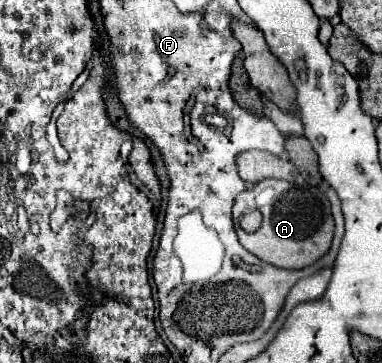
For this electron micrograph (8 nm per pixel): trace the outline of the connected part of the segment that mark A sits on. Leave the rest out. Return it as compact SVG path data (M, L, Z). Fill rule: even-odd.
M271 178L255 184L251 190L245 190L243 194L239 194L235 198L233 222L235 222L239 242L251 254L255 254L257 258L261 258L267 264L273 264L273 266L285 268L285 270L301 270L301 268L311 266L315 260L323 258L331 248L333 230L335 230L335 222L333 222L333 216L331 216L331 204L319 188L299 186L299 184L293 184L293 182L271 180ZM267 186L271 186L275 190L275 200L273 200L271 206L261 208L263 224L257 232L249 234L239 226L239 218L243 214L255 210L255 196L259 194L259 190L263 190Z

